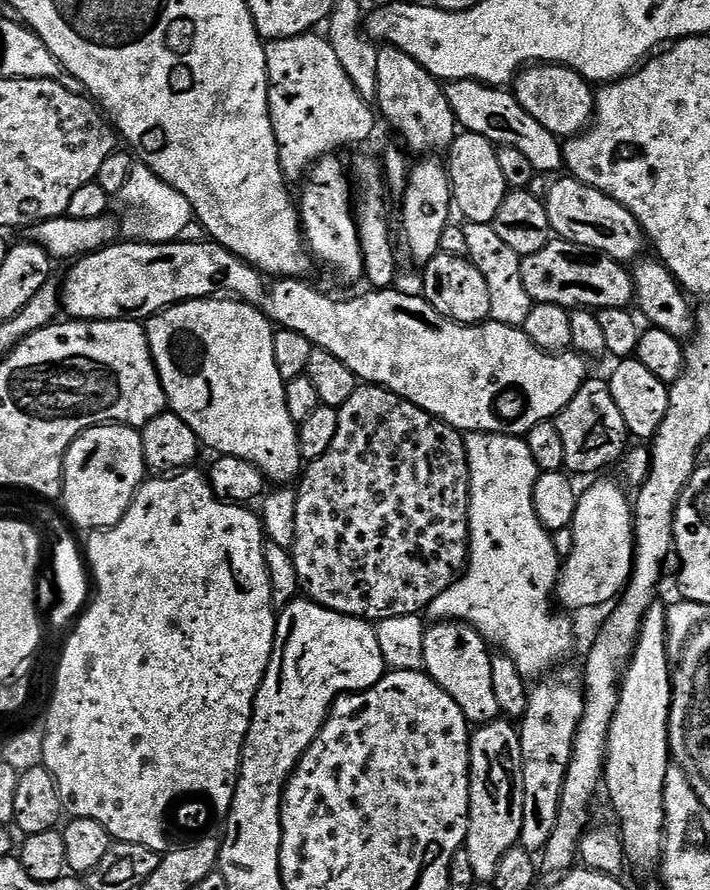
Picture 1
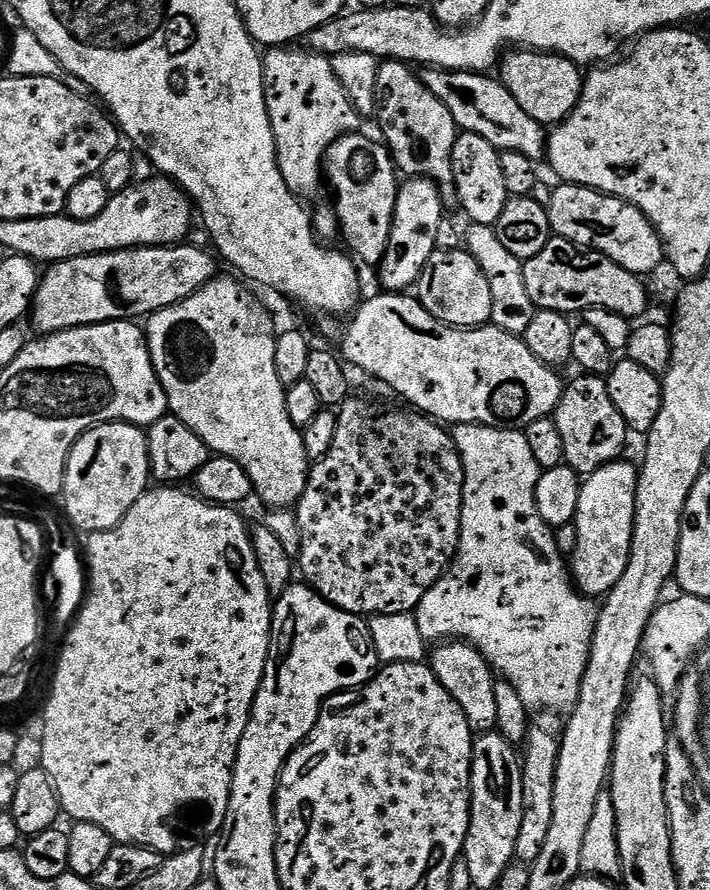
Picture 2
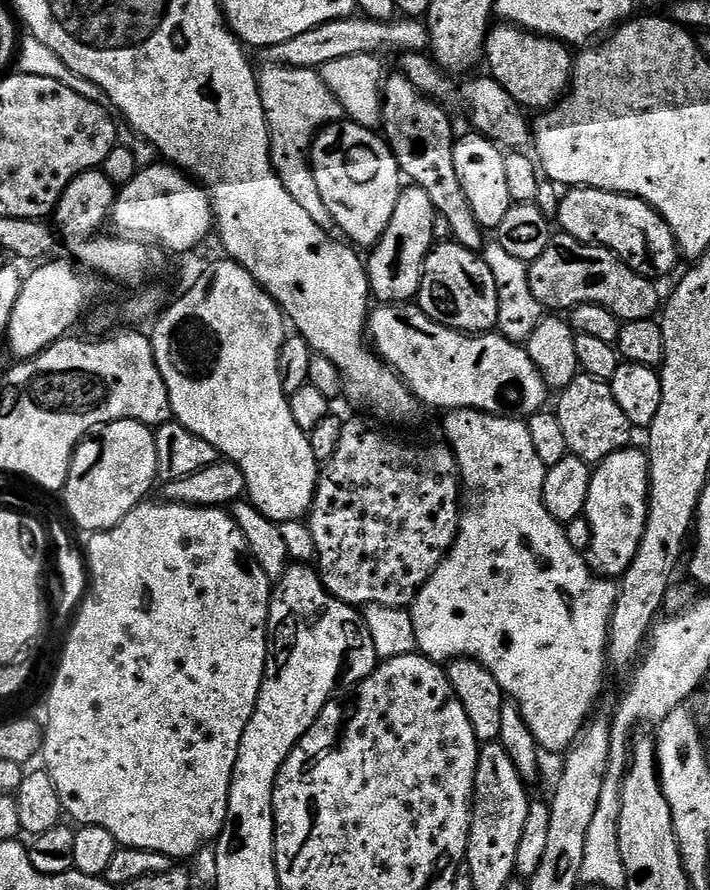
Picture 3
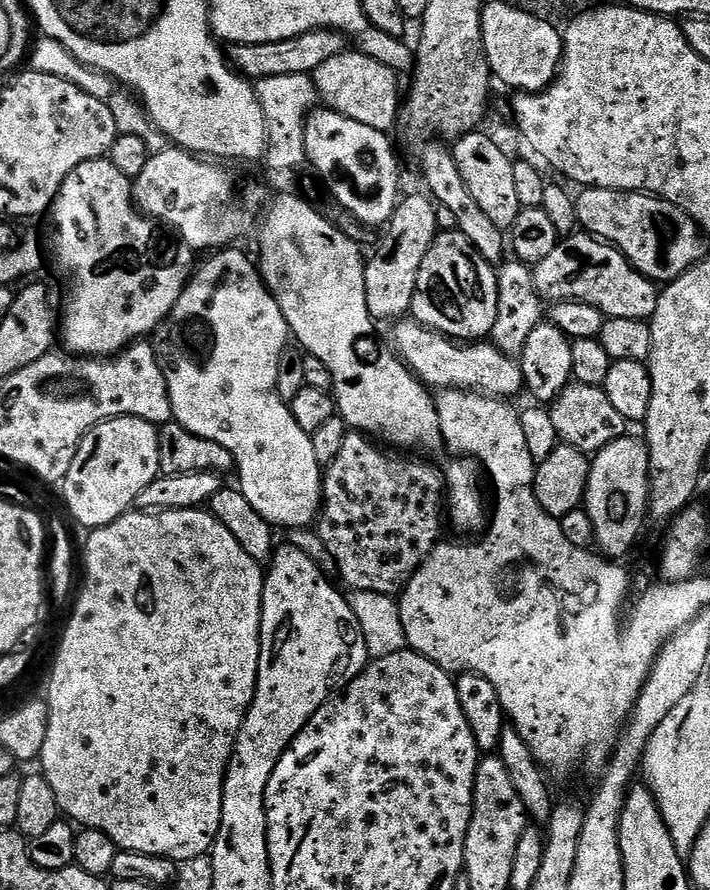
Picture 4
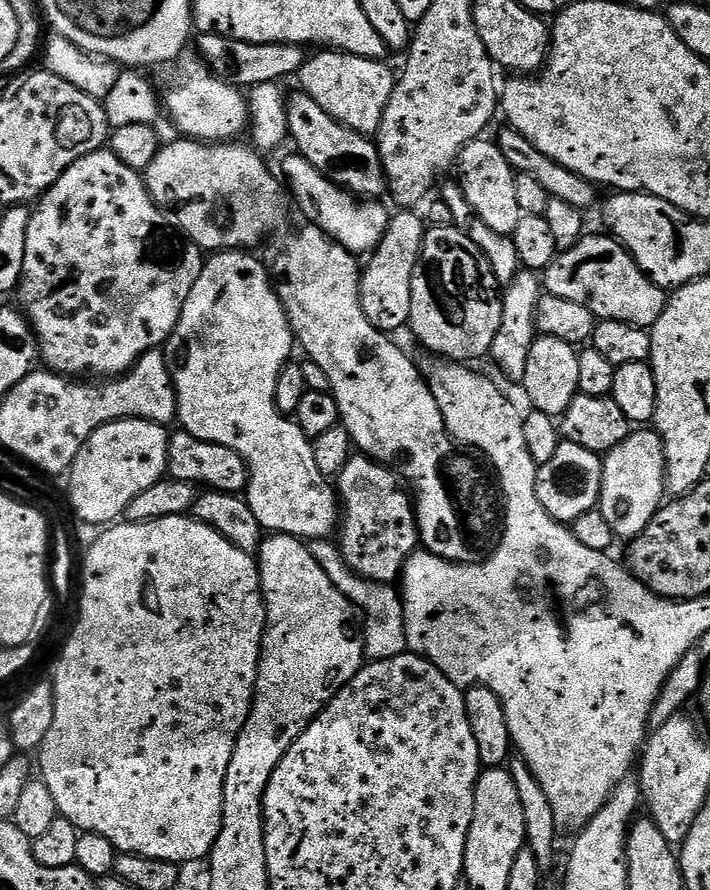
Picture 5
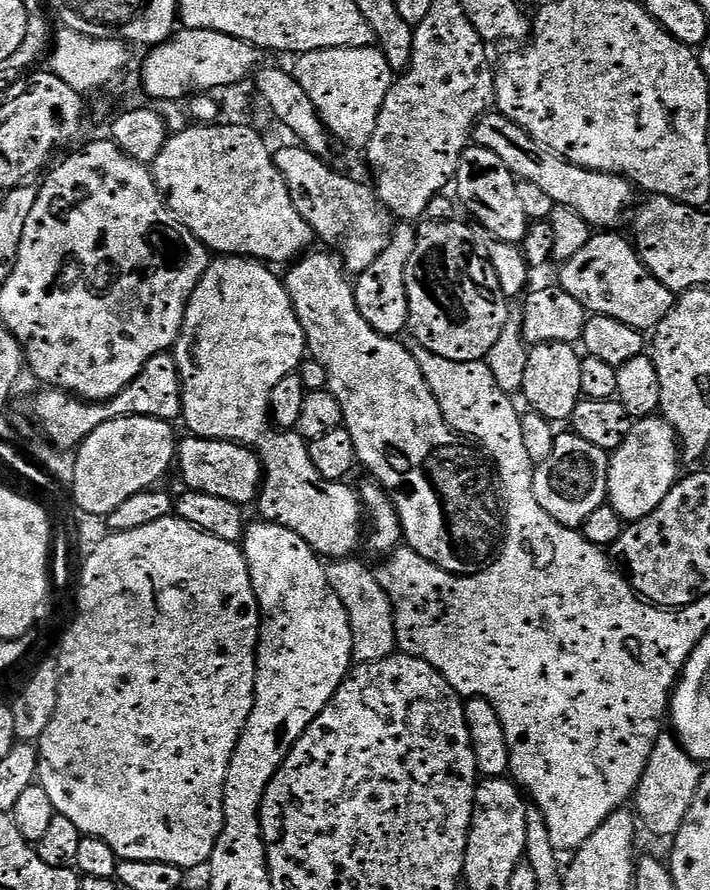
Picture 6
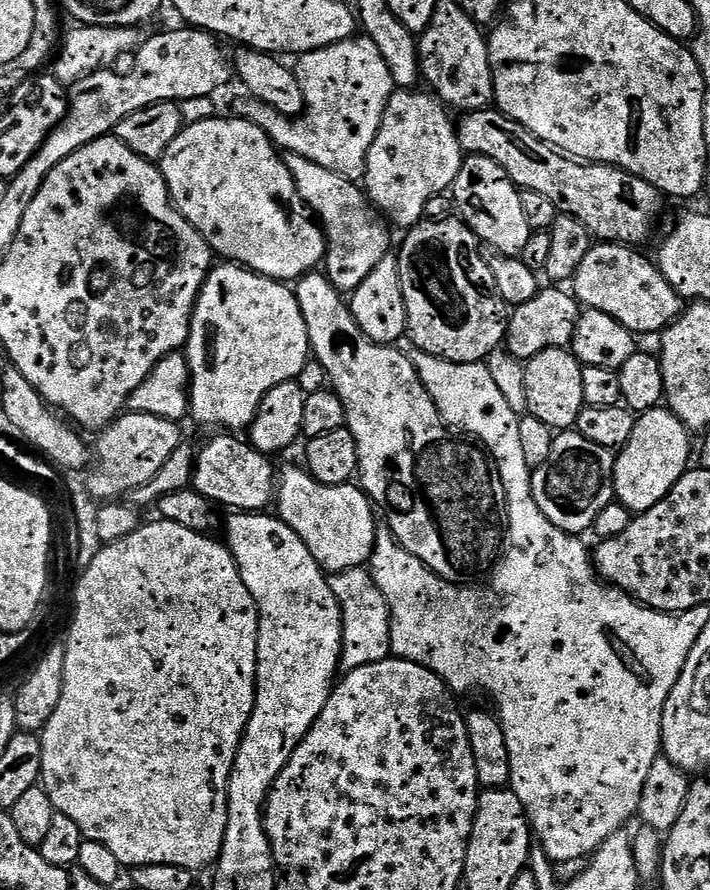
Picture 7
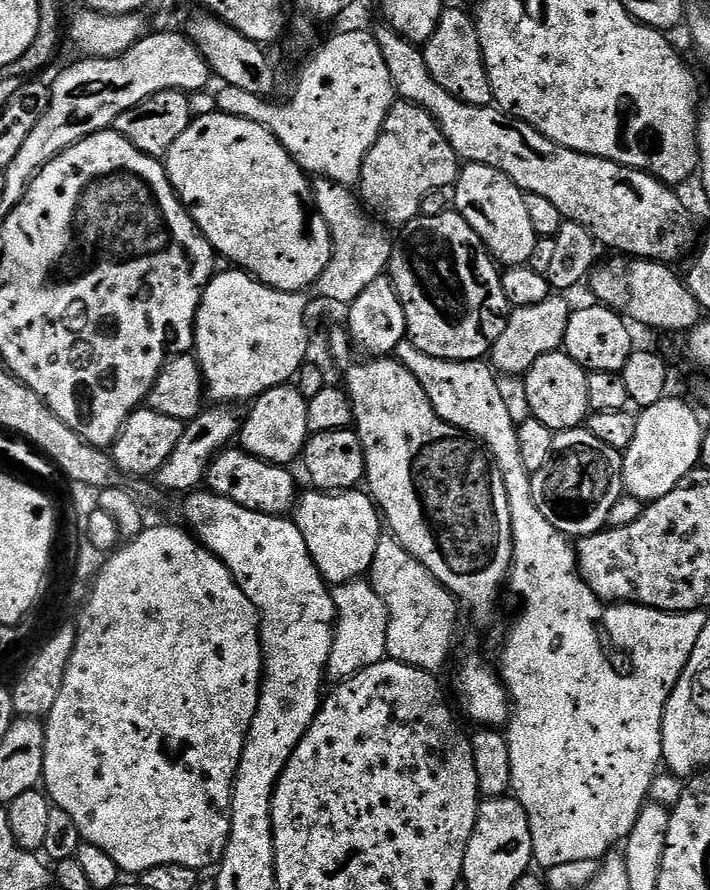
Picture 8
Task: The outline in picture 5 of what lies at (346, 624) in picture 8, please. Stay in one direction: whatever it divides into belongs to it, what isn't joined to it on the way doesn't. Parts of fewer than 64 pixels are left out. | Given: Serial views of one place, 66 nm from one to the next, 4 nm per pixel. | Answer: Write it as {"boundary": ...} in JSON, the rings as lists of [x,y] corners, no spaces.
{"boundary":[[[331,539],[311,541],[308,549],[310,554],[314,554],[318,566],[326,570],[326,578],[334,582],[336,589],[351,602],[353,608],[362,617],[365,657],[369,661],[374,661],[405,655],[409,647],[404,629],[404,601],[401,593],[391,584],[379,584],[366,579],[365,576],[359,576],[344,561],[344,555]]]}

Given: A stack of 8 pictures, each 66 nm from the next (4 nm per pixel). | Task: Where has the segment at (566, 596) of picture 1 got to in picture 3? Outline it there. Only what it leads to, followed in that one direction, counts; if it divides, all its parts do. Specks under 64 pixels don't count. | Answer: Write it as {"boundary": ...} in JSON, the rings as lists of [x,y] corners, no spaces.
{"boundary":[[[629,446],[595,465],[583,518],[592,531],[590,567],[598,576],[620,578],[634,562],[648,517],[648,453]]]}

